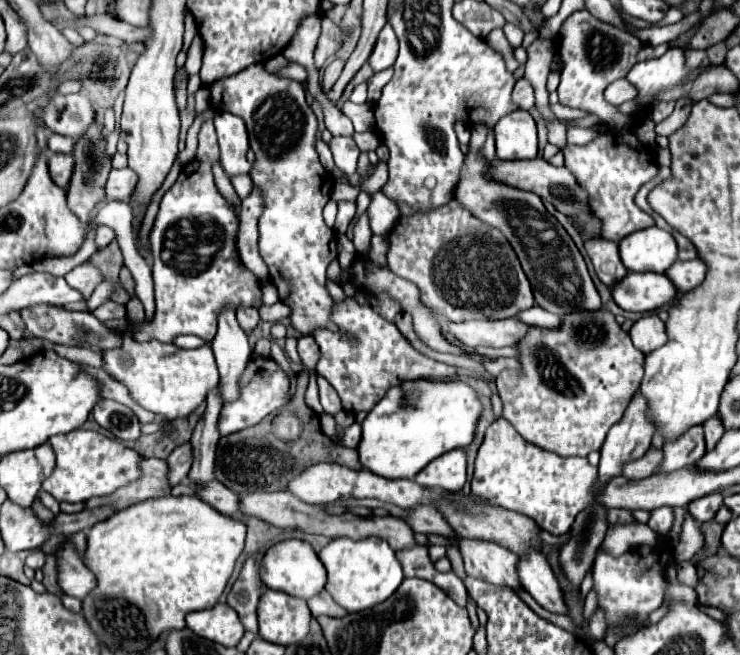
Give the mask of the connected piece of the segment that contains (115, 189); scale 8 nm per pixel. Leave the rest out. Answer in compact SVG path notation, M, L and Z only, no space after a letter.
M123 168L123 170L111 170L109 178L105 182L105 194L111 200L129 200L129 194L133 192L137 178L133 170Z

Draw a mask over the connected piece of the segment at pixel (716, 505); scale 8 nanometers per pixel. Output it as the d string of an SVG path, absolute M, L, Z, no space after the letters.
M713 492L713 494L707 494L705 498L697 498L693 500L687 510L691 514L691 518L697 522L697 524L703 524L707 520L713 520L713 516L717 514L717 510L721 508L723 504L723 494L719 492Z

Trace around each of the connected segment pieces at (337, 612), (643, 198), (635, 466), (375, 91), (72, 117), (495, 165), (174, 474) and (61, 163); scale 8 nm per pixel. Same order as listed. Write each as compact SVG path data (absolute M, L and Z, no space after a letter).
M321 590L321 592L315 594L313 598L309 598L307 604L309 604L309 610L311 610L313 616L321 616L321 614L325 614L325 616L341 618L341 616L347 614L347 610L343 610L341 606L337 606L337 602L333 602L333 598L331 598L325 590Z
M641 186L639 188L639 192L637 192L637 196L635 196L635 204L643 210L643 212L647 212L653 220L657 220L659 218L659 214L655 214L651 208L649 208L649 204L647 204L647 190Z
M649 448L641 458L625 462L621 474L623 474L625 478L629 478L629 480L641 480L641 478L647 478L647 476L655 474L657 466L661 464L661 458L663 458L661 448Z
M393 68L375 74L375 76L367 82L367 84L369 84L369 98L367 98L367 104L369 104L369 106L375 106L375 104L377 104L379 96L381 96L381 88L391 80L391 76L393 76Z
M83 94L55 96L45 108L43 122L51 132L77 140L95 122L95 110L89 98L85 98Z
M537 156L533 160L511 160L511 162L509 160L493 160L493 162L489 162L489 168L485 170L485 174L489 178L493 178L495 182L501 182L501 184L507 184L507 186L513 186L519 190L529 190L529 192L535 192L537 196L549 200L559 212L567 214L569 218L573 218L575 224L579 224L583 228L585 238L599 236L599 222L593 218L593 214L587 206L587 196L565 166L555 168L541 156Z
M187 442L187 444L177 446L171 452L171 456L167 458L167 462L169 462L169 484L175 486L175 484L183 482L187 478L187 472L191 468L191 464L193 464L193 448L191 448L191 444Z
M49 154L47 164L49 164L49 174L53 182L61 188L67 188L75 168L75 158L71 154Z

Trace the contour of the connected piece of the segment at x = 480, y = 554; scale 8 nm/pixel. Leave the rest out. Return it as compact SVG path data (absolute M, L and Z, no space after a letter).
M459 540L465 572L477 580L485 580L497 586L507 586L513 592L521 588L517 574L517 554L485 540Z

